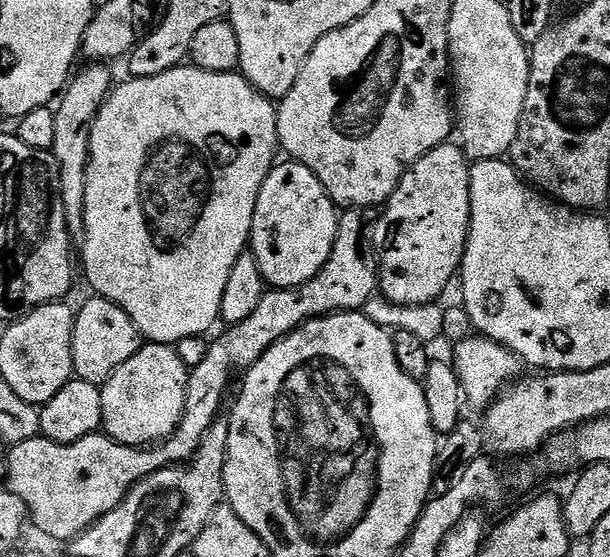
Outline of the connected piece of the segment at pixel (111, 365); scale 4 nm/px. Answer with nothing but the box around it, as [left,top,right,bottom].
[72,297,142,385]

